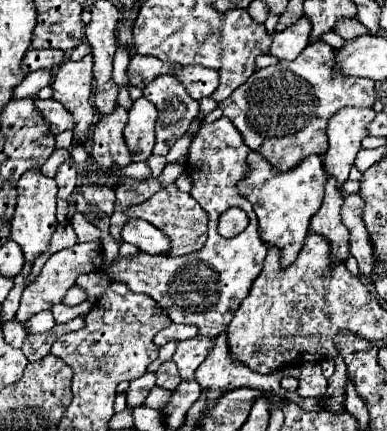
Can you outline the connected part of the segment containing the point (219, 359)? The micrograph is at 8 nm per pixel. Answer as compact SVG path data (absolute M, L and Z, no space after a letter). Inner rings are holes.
M222 331L222 333L214 339L214 347L210 349L206 361L196 369L196 379L198 379L198 383L200 383L201 390L208 393L206 409L211 409L214 406L214 401L216 401L222 393L230 391L230 389L236 389L236 387L252 387L252 389L262 391L262 393L270 393L270 391L274 391L274 393L280 393L284 399L296 399L296 401L302 401L302 407L306 407L306 409L312 409L312 411L314 411L314 409L322 409L322 405L320 405L320 401L318 401L316 397L302 399L302 397L298 397L298 393L294 393L294 391L284 391L284 389L280 387L280 379L285 376L299 378L300 370L298 367L290 367L280 373L260 375L260 373L252 371L248 365L238 363L238 361L230 355L230 347L228 347L228 335L226 335L226 331Z

